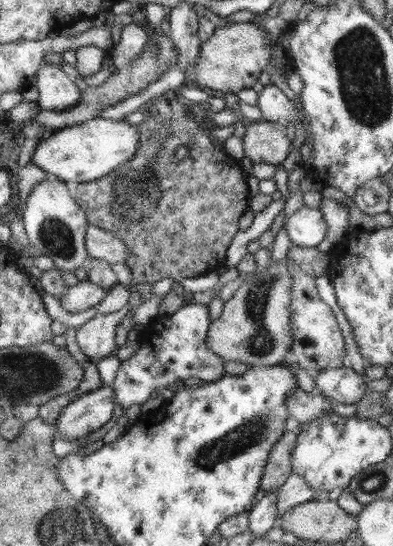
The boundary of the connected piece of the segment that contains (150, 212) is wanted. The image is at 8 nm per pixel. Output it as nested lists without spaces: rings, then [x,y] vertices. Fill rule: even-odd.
[[[168,91],[158,96],[158,99],[154,99],[154,103],[149,103],[146,106],[145,111],[148,111],[148,117],[144,117],[144,121],[140,125],[136,125],[138,134],[140,134],[140,145],[136,149],[136,155],[130,161],[124,161],[124,165],[120,165],[118,169],[114,169],[106,177],[100,177],[100,179],[94,181],[78,184],[73,198],[80,205],[80,208],[84,209],[89,225],[100,227],[116,235],[129,246],[131,253],[126,264],[128,264],[133,273],[132,285],[135,286],[145,283],[146,287],[148,287],[148,284],[154,285],[155,282],[165,278],[172,278],[176,282],[181,282],[187,278],[200,276],[204,272],[218,270],[223,265],[226,266],[228,248],[236,233],[239,232],[239,219],[242,217],[243,211],[248,207],[250,195],[247,184],[247,173],[241,167],[241,164],[223,149],[216,149],[209,135],[210,125],[206,125],[201,117],[193,119],[190,111],[188,111],[188,107],[184,104],[184,100],[176,97],[174,91]],[[182,144],[188,146],[188,155],[182,161],[178,161],[174,155],[174,150]]]

